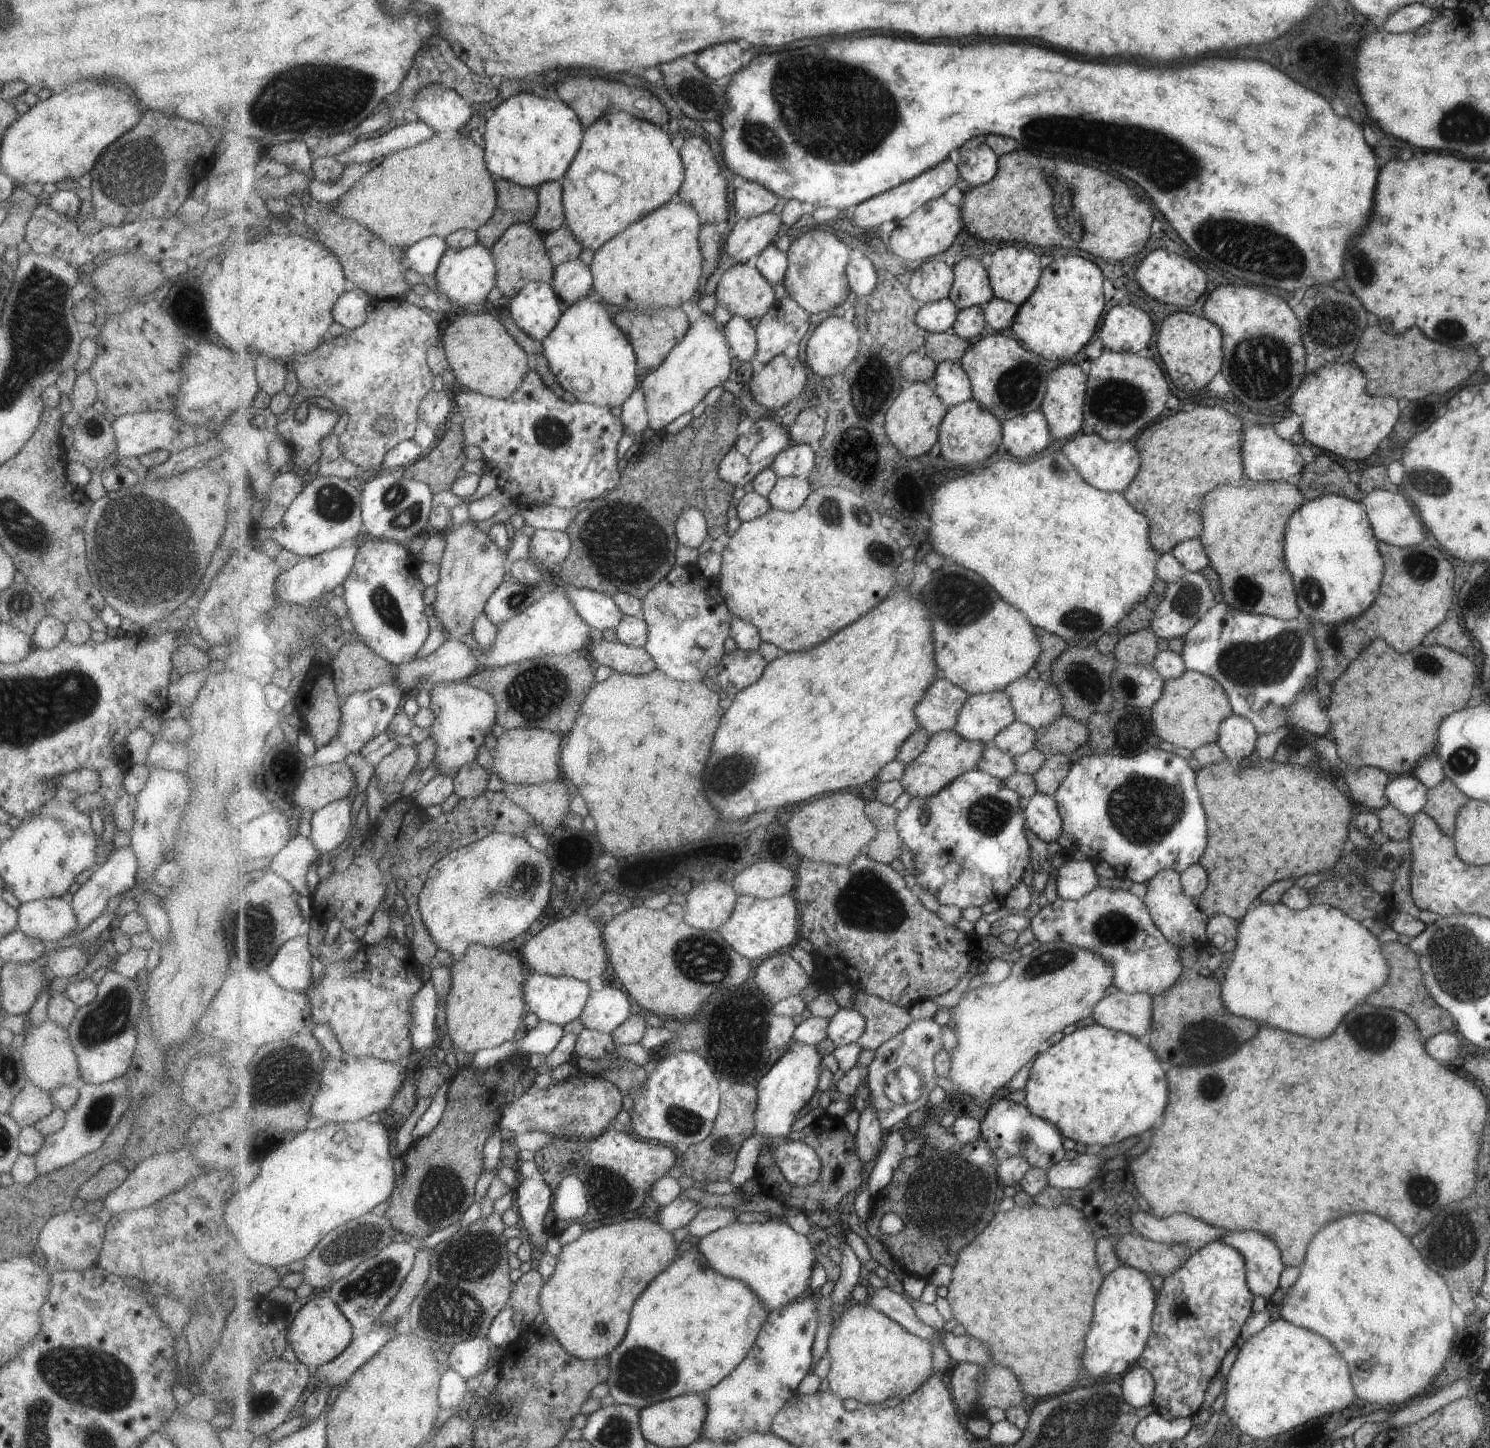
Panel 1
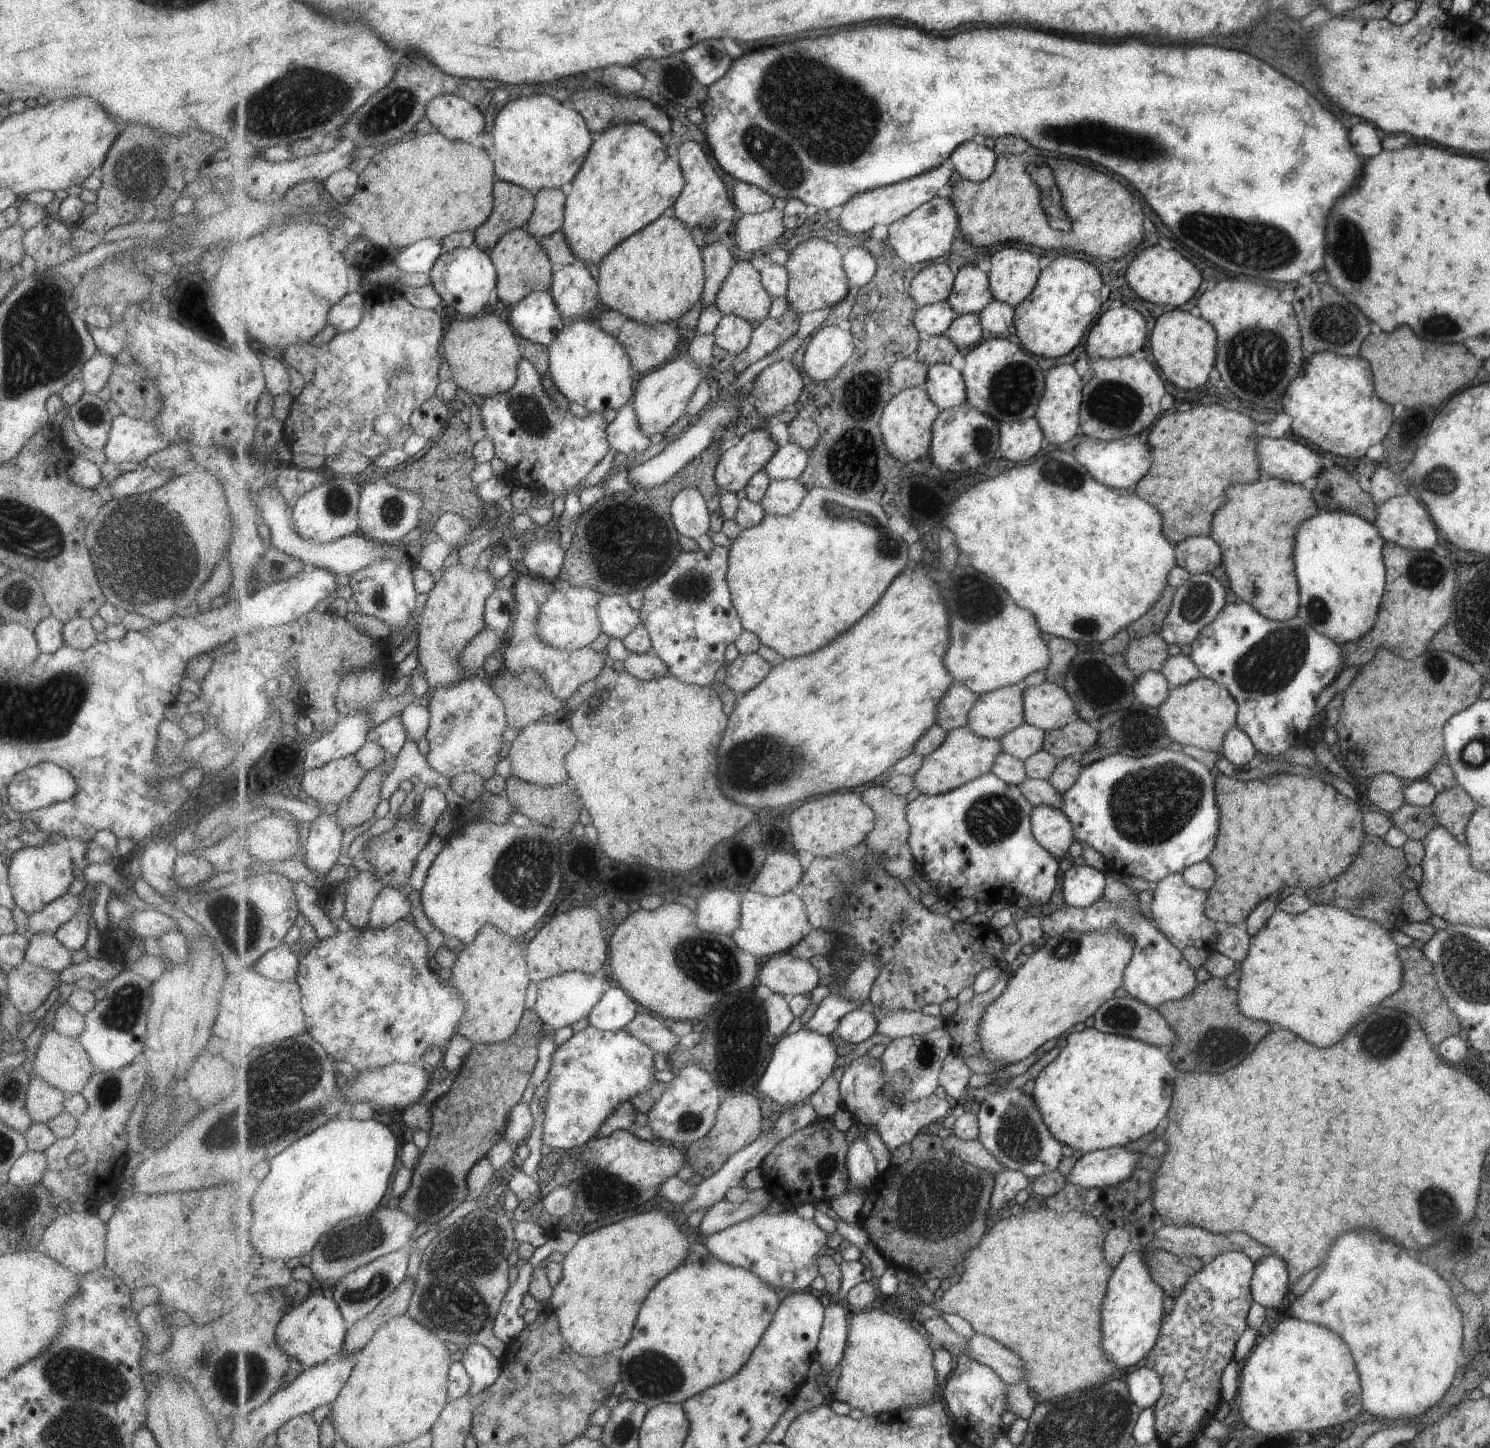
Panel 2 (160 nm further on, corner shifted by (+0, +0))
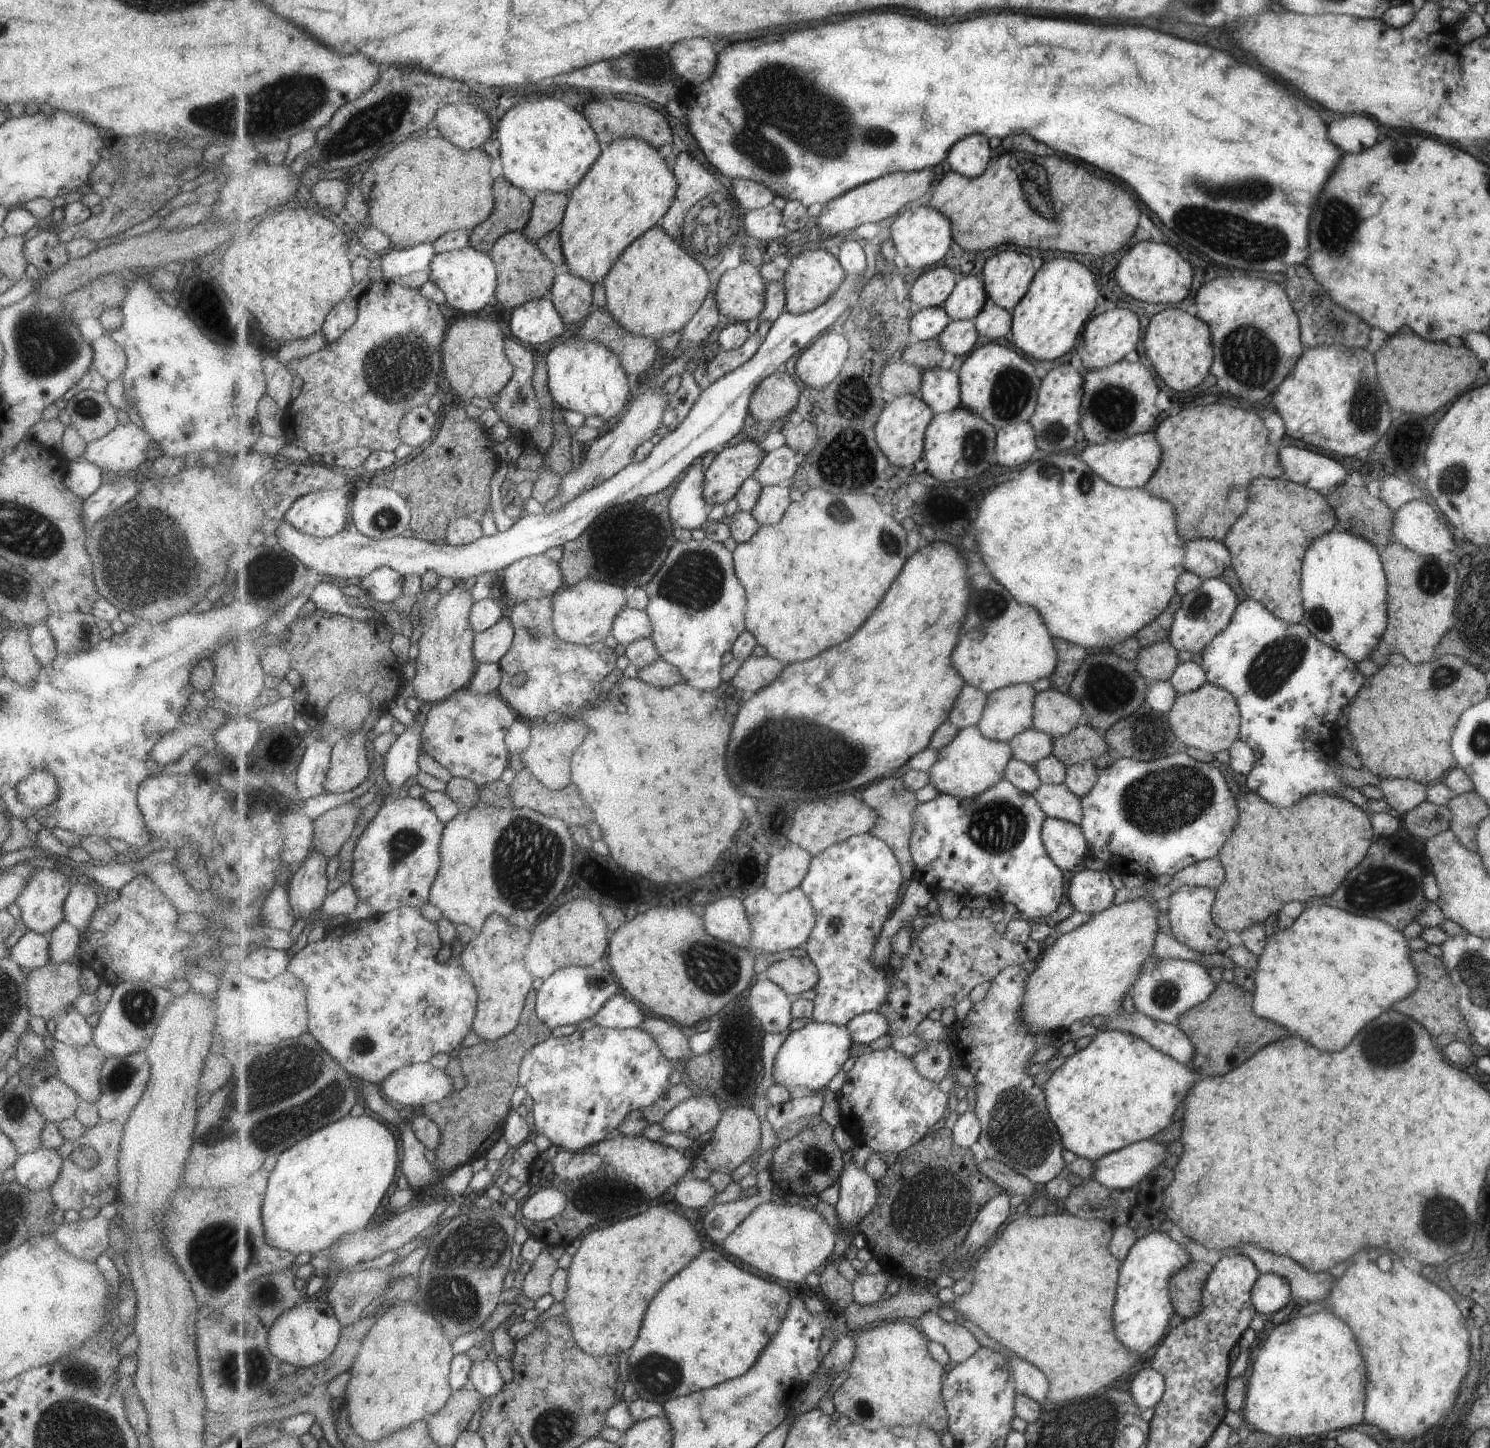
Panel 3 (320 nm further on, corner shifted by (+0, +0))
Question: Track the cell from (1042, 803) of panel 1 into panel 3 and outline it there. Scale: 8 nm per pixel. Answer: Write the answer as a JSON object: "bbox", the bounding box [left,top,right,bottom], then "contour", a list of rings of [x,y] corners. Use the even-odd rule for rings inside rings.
{"bbox":[1041,817,1088,877],"contour":[[[1045,817],[1041,838],[1048,857],[1066,877],[1073,874],[1072,870],[1079,860],[1088,857],[1088,841],[1079,825]]]}

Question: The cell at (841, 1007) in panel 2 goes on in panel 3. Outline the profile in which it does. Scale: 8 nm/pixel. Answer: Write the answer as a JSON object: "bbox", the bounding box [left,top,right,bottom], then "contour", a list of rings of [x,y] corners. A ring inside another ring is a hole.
{"bbox":[800,833,903,1025],"contour":[[[861,833],[840,843],[831,845],[820,855],[812,858],[812,865],[805,880],[800,884],[807,898],[811,899],[816,909],[817,924],[806,942],[807,956],[820,970],[820,981],[815,987],[818,990],[814,1000],[813,1020],[847,1025],[853,1018],[867,1011],[878,1011],[889,996],[891,966],[874,965],[873,957],[876,942],[882,934],[882,928],[895,910],[903,886],[903,872],[897,856],[883,839],[869,833]]]}

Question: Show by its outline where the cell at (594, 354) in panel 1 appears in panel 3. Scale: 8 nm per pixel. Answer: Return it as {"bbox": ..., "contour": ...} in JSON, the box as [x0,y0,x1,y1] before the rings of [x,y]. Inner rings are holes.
{"bbox":[545,335,633,421],"contour":[[[569,335],[549,351],[545,360],[549,388],[554,401],[562,409],[578,412],[587,418],[600,416],[606,421],[623,413],[631,402],[629,394],[633,377],[626,372],[619,356],[601,343]]]}

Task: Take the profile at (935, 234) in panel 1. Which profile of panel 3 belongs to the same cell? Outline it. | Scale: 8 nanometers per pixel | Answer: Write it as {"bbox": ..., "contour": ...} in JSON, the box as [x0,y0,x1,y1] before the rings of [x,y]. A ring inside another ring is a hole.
{"bbox":[891,203,954,270],"contour":[[[916,203],[895,219],[891,227],[892,239],[898,254],[907,264],[914,269],[923,270],[925,266],[933,266],[939,260],[943,260],[945,254],[949,252],[949,242],[954,241],[952,224],[952,220],[936,208]]]}

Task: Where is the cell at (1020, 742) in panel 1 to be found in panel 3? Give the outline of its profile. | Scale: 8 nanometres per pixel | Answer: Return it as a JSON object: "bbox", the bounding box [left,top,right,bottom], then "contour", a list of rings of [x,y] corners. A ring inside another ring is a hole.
{"bbox":[1010,726,1054,766],"contour":[[[1034,726],[1010,740],[1014,758],[1037,766],[1038,762],[1052,754],[1054,738]]]}

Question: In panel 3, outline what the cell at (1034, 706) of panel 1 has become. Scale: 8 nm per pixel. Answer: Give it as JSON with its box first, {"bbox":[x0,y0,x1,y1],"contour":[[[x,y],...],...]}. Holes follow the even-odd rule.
{"bbox":[1034,688,1084,738],"contour":[[[1049,688],[1039,691],[1034,702],[1036,729],[1053,738],[1066,735],[1083,722],[1084,707],[1068,693]]]}

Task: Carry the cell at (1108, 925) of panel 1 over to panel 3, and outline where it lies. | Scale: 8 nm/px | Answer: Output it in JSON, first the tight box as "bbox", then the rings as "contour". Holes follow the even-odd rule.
{"bbox":[1129,956,1215,1025],"contour":[[[1149,956],[1144,960],[1143,969],[1129,992],[1137,1013],[1170,1025],[1178,1023],[1178,1018],[1193,1005],[1203,1002],[1215,989],[1213,980],[1201,964],[1183,959],[1155,959]]]}

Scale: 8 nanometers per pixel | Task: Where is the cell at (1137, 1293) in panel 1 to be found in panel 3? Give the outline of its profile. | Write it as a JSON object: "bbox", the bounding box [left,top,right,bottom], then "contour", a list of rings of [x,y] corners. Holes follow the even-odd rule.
{"bbox":[1113,1232,1190,1356],"contour":[[[1150,1232],[1137,1237],[1125,1258],[1120,1261],[1117,1284],[1117,1306],[1113,1306],[1113,1326],[1117,1328],[1117,1338],[1137,1356],[1149,1352],[1165,1334],[1169,1318],[1173,1314],[1172,1300],[1167,1294],[1167,1280],[1183,1269],[1190,1261],[1183,1243],[1176,1242],[1162,1232]]]}

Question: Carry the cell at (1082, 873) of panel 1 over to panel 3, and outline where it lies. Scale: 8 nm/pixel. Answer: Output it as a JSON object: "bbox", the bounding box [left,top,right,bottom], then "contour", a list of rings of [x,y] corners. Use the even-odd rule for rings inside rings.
{"bbox":[1066,869,1116,915],"contour":[[[1088,869],[1066,877],[1066,895],[1074,910],[1094,915],[1115,900],[1116,890],[1105,871]]]}

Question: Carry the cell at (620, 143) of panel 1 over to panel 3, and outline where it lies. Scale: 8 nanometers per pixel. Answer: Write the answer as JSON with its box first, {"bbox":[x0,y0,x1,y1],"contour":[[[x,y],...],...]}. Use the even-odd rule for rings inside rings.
{"bbox":[561,137,679,284],"contour":[[[623,137],[614,140],[597,159],[579,185],[572,190],[564,221],[561,224],[562,243],[569,272],[593,284],[602,284],[619,256],[629,244],[633,244],[641,234],[660,225],[660,220],[669,212],[679,186],[674,171],[667,166],[665,151],[654,147],[645,139]]]}

